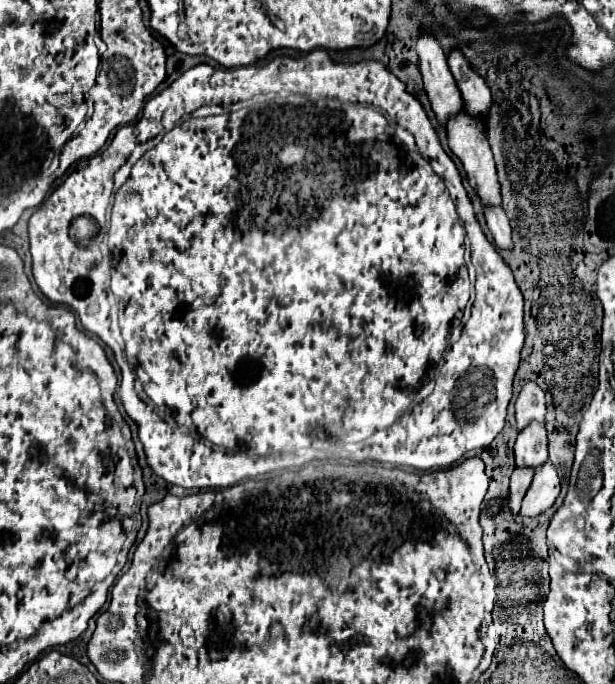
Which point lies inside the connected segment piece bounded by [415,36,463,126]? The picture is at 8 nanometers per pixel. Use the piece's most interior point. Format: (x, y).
(445, 99)

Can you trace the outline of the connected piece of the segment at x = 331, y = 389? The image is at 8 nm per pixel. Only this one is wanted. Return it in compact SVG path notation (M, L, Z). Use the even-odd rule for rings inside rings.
M313 50L311 54L303 54L299 58L289 58L289 56L275 58L263 66L211 68L209 64L199 64L199 66L183 72L169 88L165 88L160 94L148 100L143 108L143 115L138 121L119 128L107 150L101 150L99 154L81 160L81 164L75 166L75 170L69 174L69 178L59 188L55 188L51 192L51 196L47 196L43 200L43 204L35 210L35 214L29 220L33 278L39 286L39 290L49 300L69 306L77 314L83 328L91 334L97 334L117 357L117 364L121 366L119 396L121 396L121 402L123 402L129 418L135 420L139 426L139 438L145 446L147 462L153 468L153 472L159 474L161 478L165 478L169 484L183 486L183 488L207 488L207 486L209 488L229 488L229 486L241 482L243 478L253 478L257 474L299 466L299 460L285 458L285 462L283 462L283 456L297 454L297 450L301 446L311 448L313 440L315 438L319 440L321 432L337 438L341 444L365 442L365 446L361 446L357 450L357 454L331 452L331 450L317 452L315 450L317 458L325 458L325 456L351 458L357 462L377 460L381 464L415 468L415 470L445 468L445 466L455 464L465 452L487 448L493 442L493 438L503 430L507 406L513 396L513 378L515 378L515 372L519 366L519 354L521 354L523 340L525 340L523 296L515 284L511 270L507 268L507 264L503 262L503 258L499 256L495 246L485 238L485 234L475 218L473 204L461 184L461 176L459 176L453 160L441 148L439 138L437 138L423 106L419 104L419 100L415 96L411 96L405 90L405 84L399 78L395 78L377 60L343 64L343 62L329 60L325 50ZM369 104L391 114L393 120L401 128L409 130L415 136L419 154L425 160L417 158L417 156L415 158L405 156L405 154L399 156L393 146L395 130L385 120L385 116L381 112L377 112L375 108L369 108ZM220 107L228 108L229 112L214 114L218 113ZM163 131L165 134L163 134L161 142L153 150L145 152L145 156L133 166L129 180L115 194L115 206L111 212L111 228L109 228L109 246L113 248L113 258L111 258L112 294L109 292L109 276L107 276L107 272L103 272L103 266L101 266L101 250L99 250L97 238L93 238L93 236L89 236L85 240L73 238L71 226L77 218L89 216L95 220L97 228L103 230L101 227L105 226L109 208L112 206L113 177L130 156L131 136L136 136L140 142L146 142ZM459 218L465 224L465 228L461 226ZM465 232L471 240L471 264L477 270L475 302L471 308L471 318L463 326L459 340L451 346L443 366L439 368L439 364L443 360L443 350L447 350L447 346L449 346L449 336L459 326L461 316L463 316L463 308L465 308L469 294L471 294L467 266L463 260ZM155 264L161 264L161 292L155 292ZM173 350L185 350L185 356L177 356L177 352L173 356ZM131 371L141 378L144 386L143 391L135 390ZM433 378L435 378L433 392L421 404L415 404L413 408L409 408L409 404L413 404L413 400L415 400L415 394L421 388L425 388ZM457 398L471 400L469 406L473 406L473 398L475 398L475 412L471 412L471 408L467 412L467 406L463 402L457 402Z

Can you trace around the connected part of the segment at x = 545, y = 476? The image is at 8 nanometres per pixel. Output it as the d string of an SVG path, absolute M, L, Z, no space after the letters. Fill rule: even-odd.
M547 462L535 470L533 482L521 504L521 516L535 518L543 514L555 504L557 496L559 496L559 476L557 476L555 466Z

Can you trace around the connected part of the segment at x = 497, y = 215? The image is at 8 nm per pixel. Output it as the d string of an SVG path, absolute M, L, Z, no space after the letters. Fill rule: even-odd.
M487 208L485 210L485 220L487 220L487 226L493 234L495 244L503 250L513 250L511 226L509 226L509 220L507 220L503 208Z

